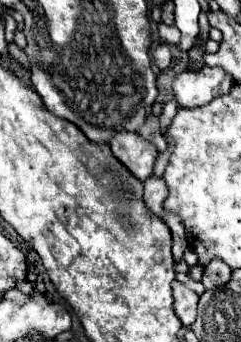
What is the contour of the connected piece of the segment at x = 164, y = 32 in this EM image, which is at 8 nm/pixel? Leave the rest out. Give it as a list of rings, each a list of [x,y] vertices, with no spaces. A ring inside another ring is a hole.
[[[163,22],[158,25],[158,32],[161,42],[166,44],[178,44],[181,38],[181,33],[176,26],[168,26]]]

